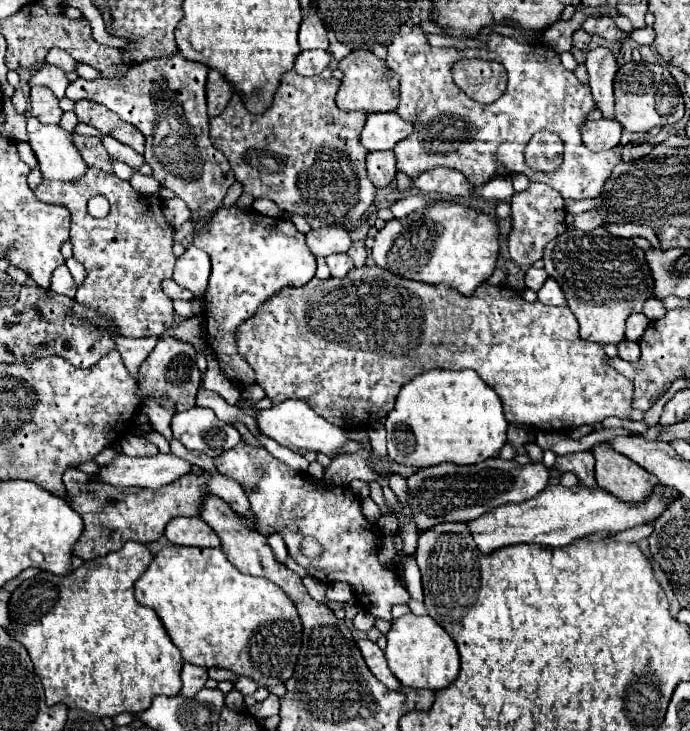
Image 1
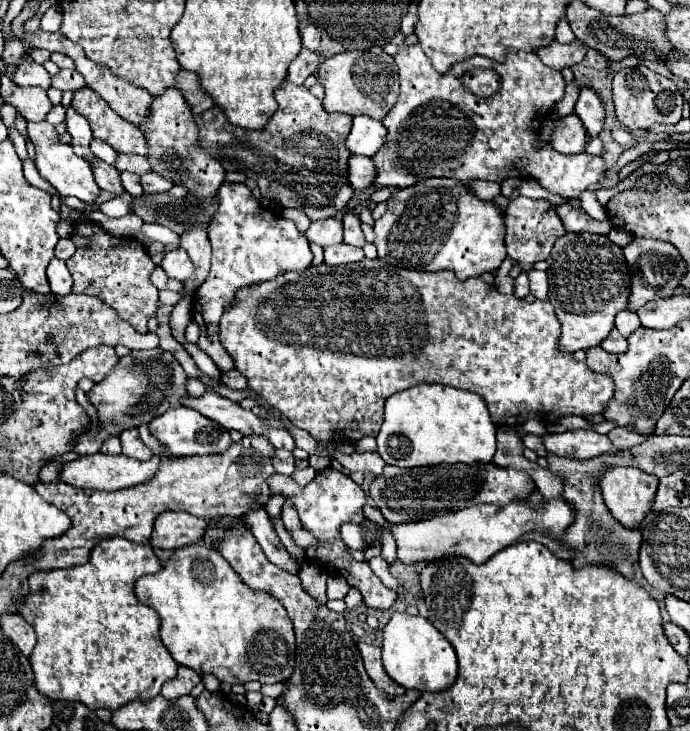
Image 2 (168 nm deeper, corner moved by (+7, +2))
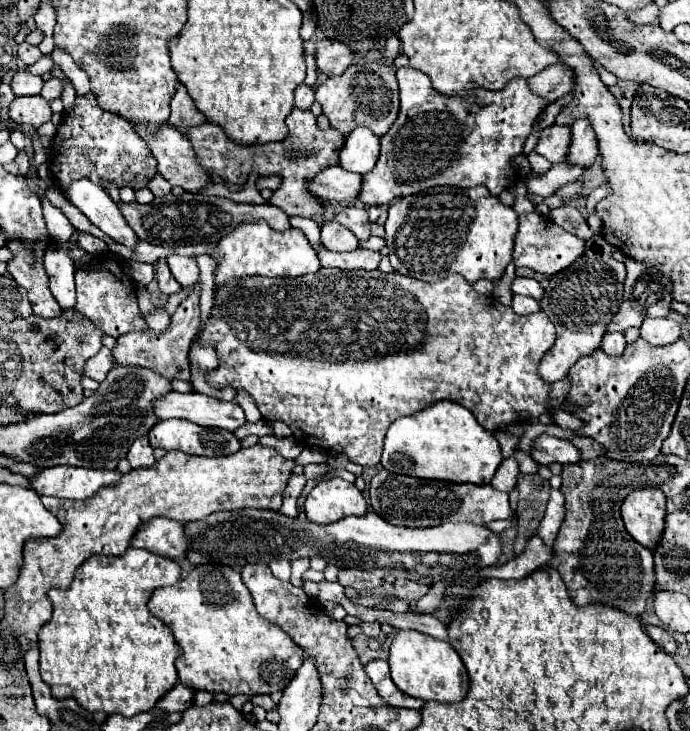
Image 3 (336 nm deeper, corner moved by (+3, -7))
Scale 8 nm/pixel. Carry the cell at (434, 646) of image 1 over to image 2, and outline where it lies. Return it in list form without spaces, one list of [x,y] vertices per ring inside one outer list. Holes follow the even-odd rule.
[[[393,613],[383,629],[383,667],[387,675],[405,689],[443,691],[457,679],[457,657],[453,645],[421,615]]]

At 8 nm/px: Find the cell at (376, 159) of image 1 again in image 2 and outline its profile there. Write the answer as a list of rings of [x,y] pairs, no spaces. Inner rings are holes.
[[[357,157],[349,159],[349,183],[355,189],[367,189],[373,185],[373,177],[377,177],[377,167],[373,167],[373,157]]]

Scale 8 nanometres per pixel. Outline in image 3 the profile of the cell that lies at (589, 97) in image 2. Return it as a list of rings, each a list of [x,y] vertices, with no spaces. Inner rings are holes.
[[[583,118],[575,120],[571,126],[571,144],[569,144],[567,162],[587,170],[593,166],[597,154],[599,154],[599,148],[597,148],[597,138],[593,128]]]

